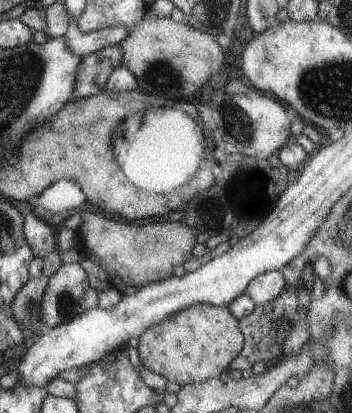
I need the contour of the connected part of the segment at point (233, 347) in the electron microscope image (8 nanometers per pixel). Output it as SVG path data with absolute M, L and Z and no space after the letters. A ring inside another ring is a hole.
M192 305L176 313L173 317L167 318L163 323L144 331L133 340L133 343L143 368L161 376L165 381L175 382L181 387L218 378L223 371L229 370L229 364L237 357L244 342L237 322L238 320L228 312L226 307Z

